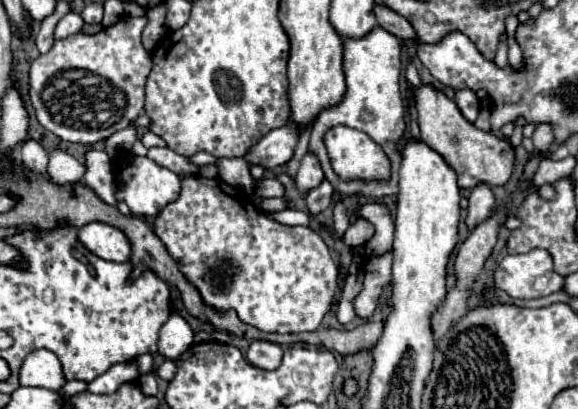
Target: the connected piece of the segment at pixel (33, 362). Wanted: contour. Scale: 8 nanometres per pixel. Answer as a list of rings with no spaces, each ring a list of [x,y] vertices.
[[[34,350],[26,356],[20,368],[20,386],[40,386],[48,390],[58,390],[66,384],[62,364],[58,356],[50,350]]]

